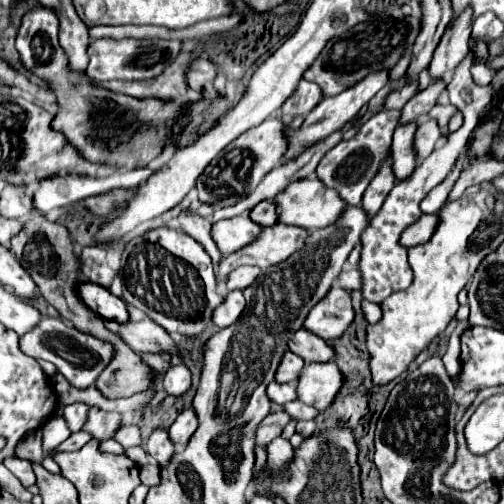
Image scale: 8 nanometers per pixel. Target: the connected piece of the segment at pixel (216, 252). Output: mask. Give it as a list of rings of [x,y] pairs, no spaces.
[[[182,211],[182,213],[180,213],[180,223],[182,223],[184,233],[188,233],[188,235],[194,237],[200,245],[204,245],[206,253],[212,257],[212,263],[214,263],[214,267],[216,267],[216,263],[220,263],[220,259],[222,259],[222,253],[220,253],[220,249],[216,247],[212,235],[210,235],[210,229],[212,229],[210,219],[204,219],[204,217],[198,217],[198,215],[192,215],[192,213]]]

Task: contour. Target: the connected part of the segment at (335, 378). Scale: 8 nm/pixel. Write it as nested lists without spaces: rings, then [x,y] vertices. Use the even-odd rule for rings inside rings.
[[[334,361],[310,363],[304,367],[298,379],[298,397],[306,405],[324,411],[332,405],[332,399],[336,399],[342,385],[344,375],[340,375],[340,369],[336,367]]]

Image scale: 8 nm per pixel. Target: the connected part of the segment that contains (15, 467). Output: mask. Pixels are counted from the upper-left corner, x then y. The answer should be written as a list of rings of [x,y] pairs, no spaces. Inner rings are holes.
[[[8,457],[8,459],[4,459],[4,465],[20,479],[20,483],[24,487],[30,487],[30,485],[36,483],[36,475],[34,475],[34,471],[30,467],[30,461],[18,459],[18,457]]]

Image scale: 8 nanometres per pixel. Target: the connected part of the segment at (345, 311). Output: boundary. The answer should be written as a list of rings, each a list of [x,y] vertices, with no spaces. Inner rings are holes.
[[[334,285],[328,291],[328,295],[312,307],[304,327],[326,341],[334,341],[348,329],[352,317],[354,317],[354,307],[350,293]]]

